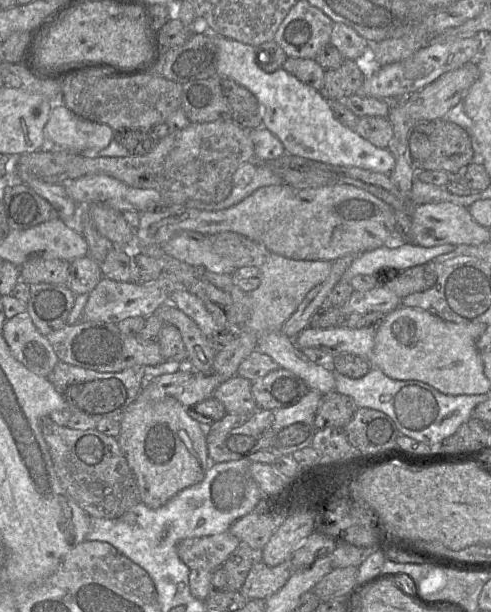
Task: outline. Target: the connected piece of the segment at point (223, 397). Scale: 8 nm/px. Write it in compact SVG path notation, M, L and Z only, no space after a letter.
M235 375L222 382L212 397L222 403L228 414L251 415L256 411L251 387L250 380Z

